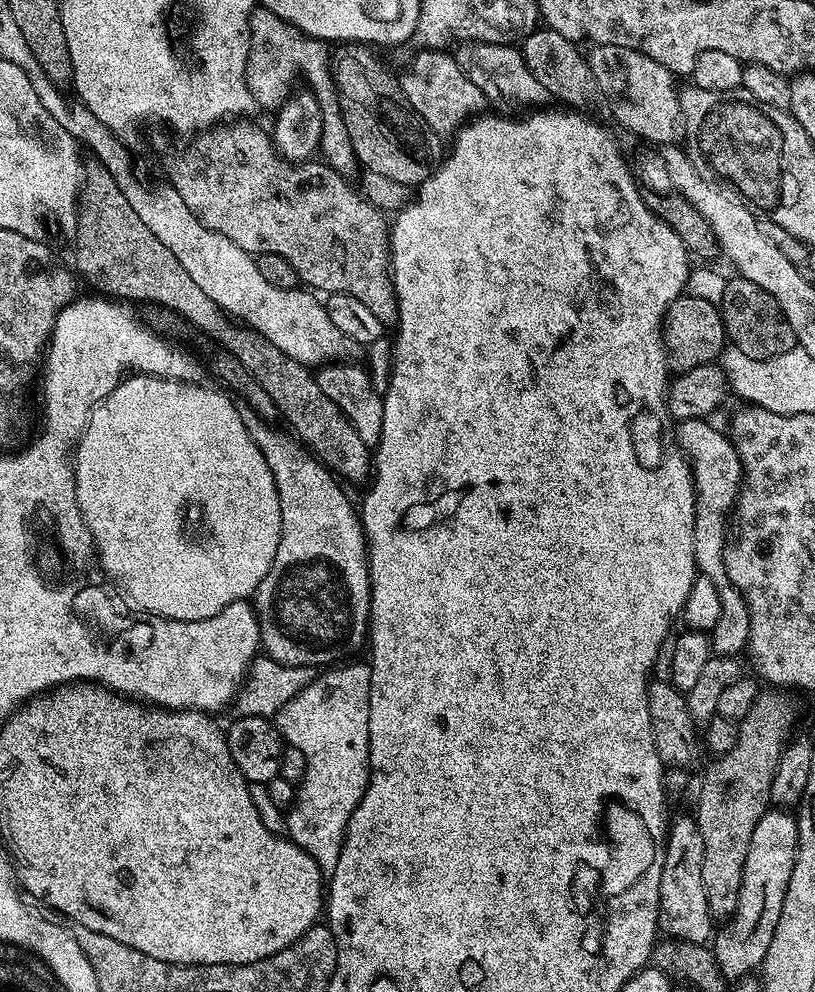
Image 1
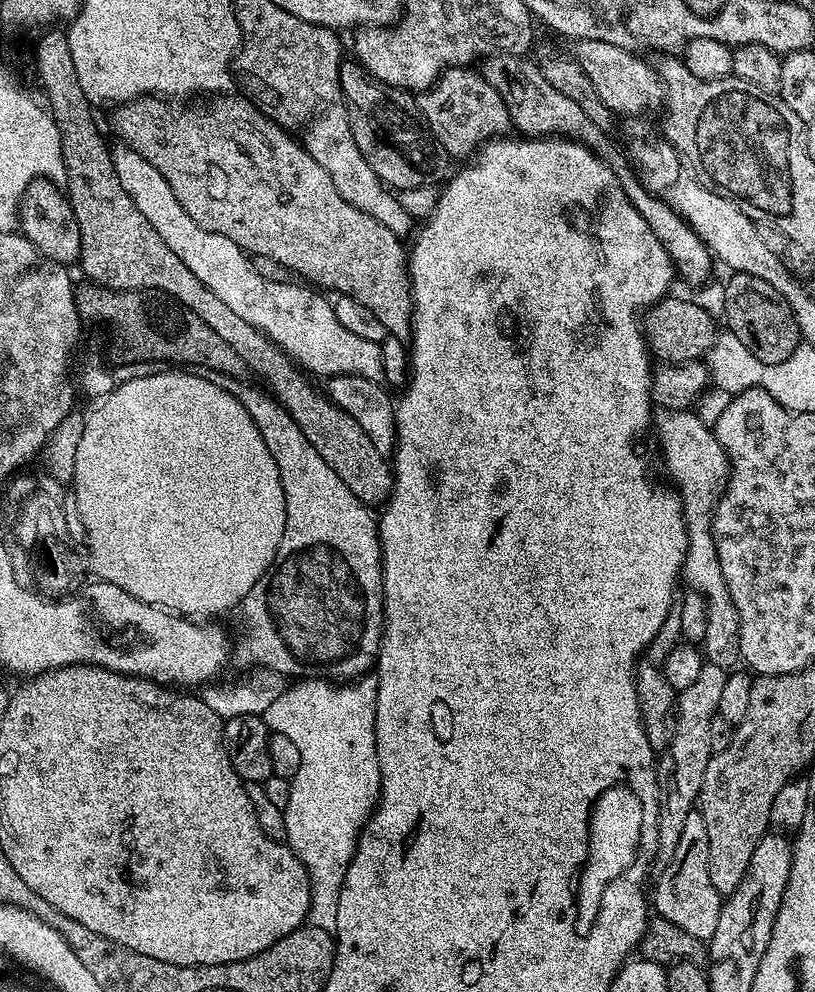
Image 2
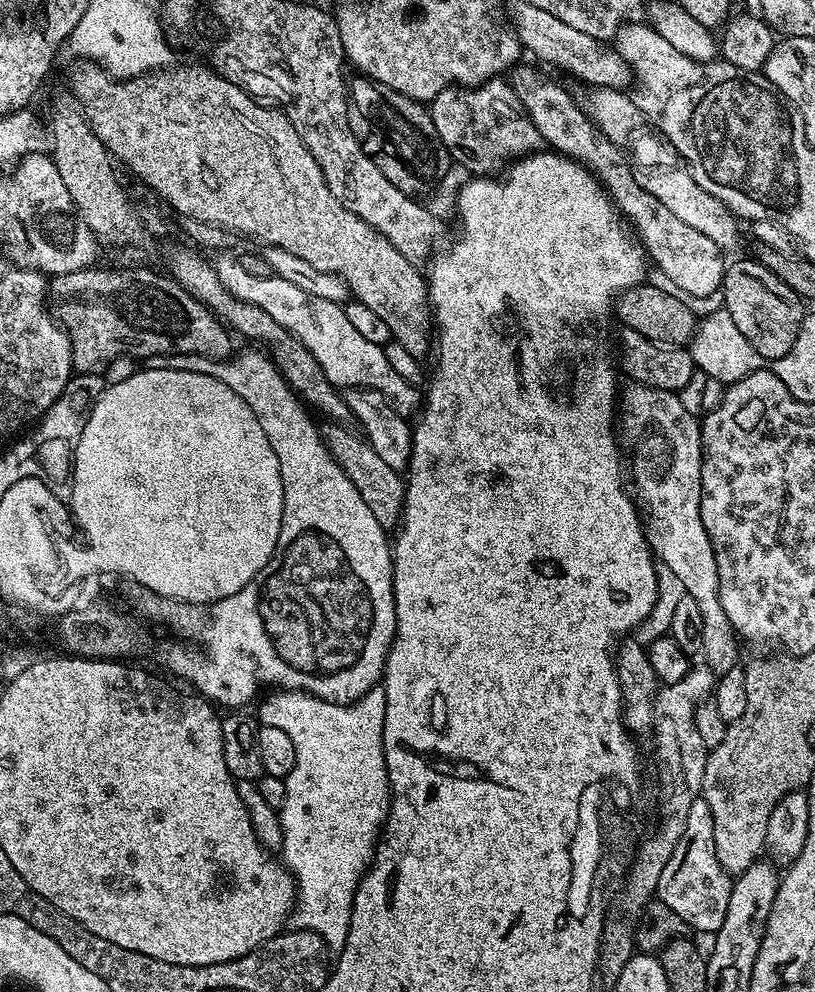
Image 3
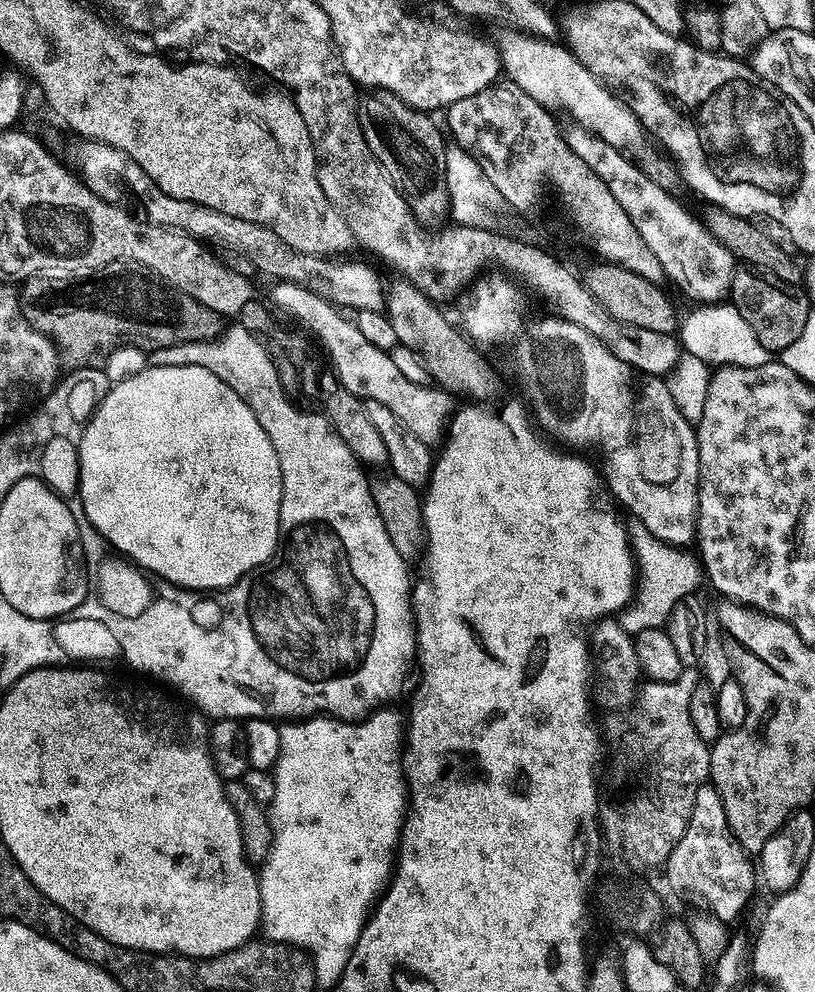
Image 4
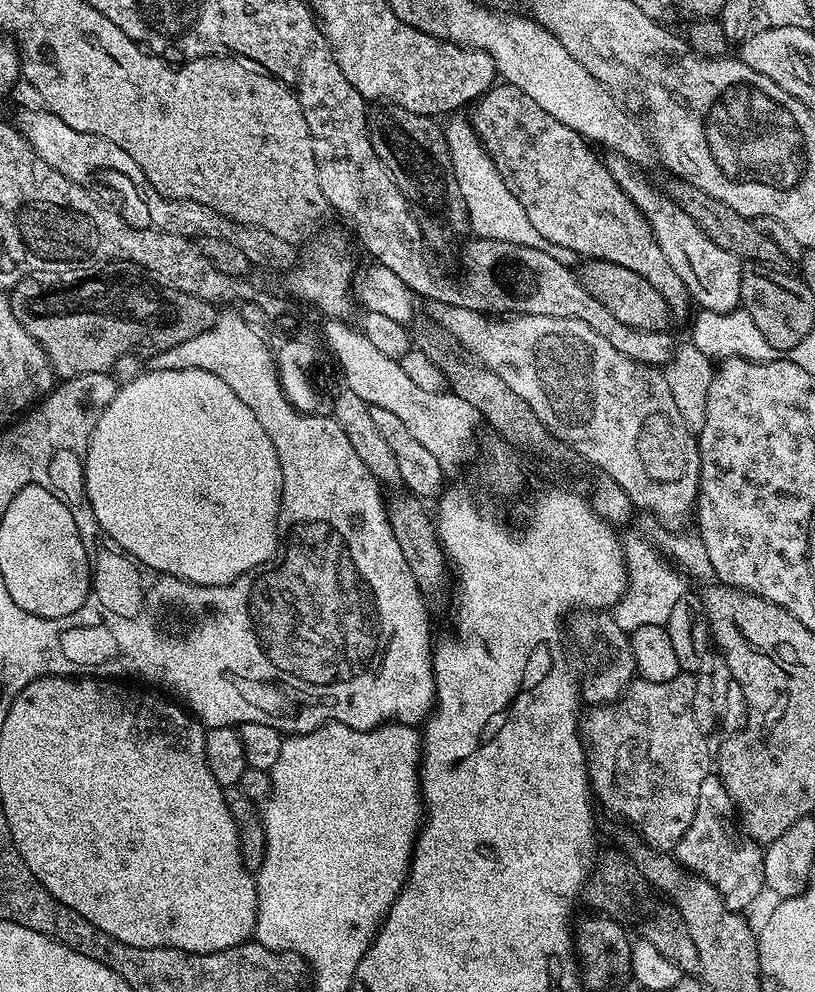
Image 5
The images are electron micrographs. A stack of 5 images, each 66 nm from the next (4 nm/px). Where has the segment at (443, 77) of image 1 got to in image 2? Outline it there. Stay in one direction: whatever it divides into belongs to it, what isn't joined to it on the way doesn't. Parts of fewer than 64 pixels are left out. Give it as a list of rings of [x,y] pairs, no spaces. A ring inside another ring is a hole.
[[[468,66],[448,68],[432,87],[425,88],[418,96],[425,122],[452,158],[471,157],[489,140],[503,137],[507,133],[504,131],[513,127],[512,116],[498,90],[494,90],[479,71],[472,71],[476,70]]]

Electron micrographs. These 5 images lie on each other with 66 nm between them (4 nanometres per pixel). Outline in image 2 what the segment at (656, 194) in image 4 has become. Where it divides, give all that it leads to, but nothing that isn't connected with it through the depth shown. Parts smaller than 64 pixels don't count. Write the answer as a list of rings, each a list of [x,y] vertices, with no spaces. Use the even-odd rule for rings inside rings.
[[[489,56],[483,61],[482,75],[494,90],[506,102],[508,112],[512,116],[513,125],[521,128],[523,135],[528,138],[552,138],[559,134],[561,137],[569,140],[579,140],[580,143],[587,146],[595,156],[601,158],[611,158],[610,163],[622,190],[634,202],[638,214],[646,218],[646,224],[650,230],[654,230],[654,238],[666,246],[666,254],[670,254],[672,267],[684,280],[689,280],[692,286],[699,286],[705,283],[713,274],[712,264],[714,257],[708,251],[702,238],[693,231],[691,225],[685,217],[681,216],[672,205],[665,203],[659,195],[647,192],[642,185],[636,181],[637,173],[633,165],[624,156],[612,157],[616,148],[612,145],[612,136],[603,132],[590,118],[586,118],[586,113],[576,105],[566,94],[561,94],[546,82],[546,78],[540,73],[540,68],[536,65],[535,59],[528,56]]]

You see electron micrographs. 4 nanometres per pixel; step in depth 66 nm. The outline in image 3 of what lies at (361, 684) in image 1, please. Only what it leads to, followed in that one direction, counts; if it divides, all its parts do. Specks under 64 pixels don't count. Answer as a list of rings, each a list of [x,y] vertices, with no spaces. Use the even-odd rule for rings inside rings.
[[[377,686],[353,704],[326,702],[309,692],[276,690],[269,696],[272,697],[260,708],[259,719],[286,730],[296,751],[294,770],[283,777],[285,804],[278,811],[280,836],[284,839],[282,863],[296,881],[296,902],[290,913],[290,924],[293,929],[305,928],[323,936],[329,949],[339,950],[346,942],[356,887],[371,865],[384,821],[388,819],[388,807],[392,805],[384,757],[386,694],[383,687]]]

